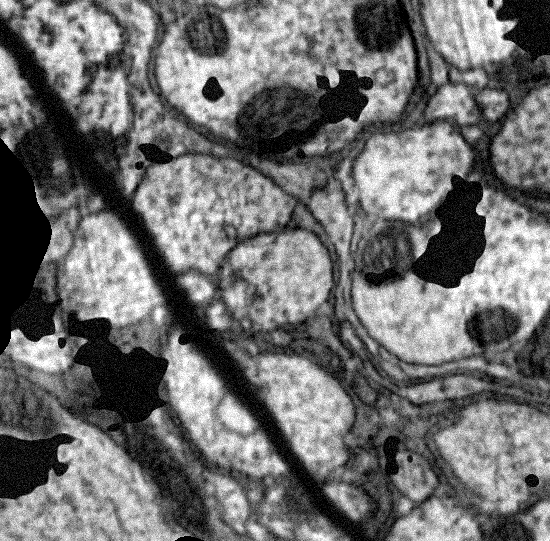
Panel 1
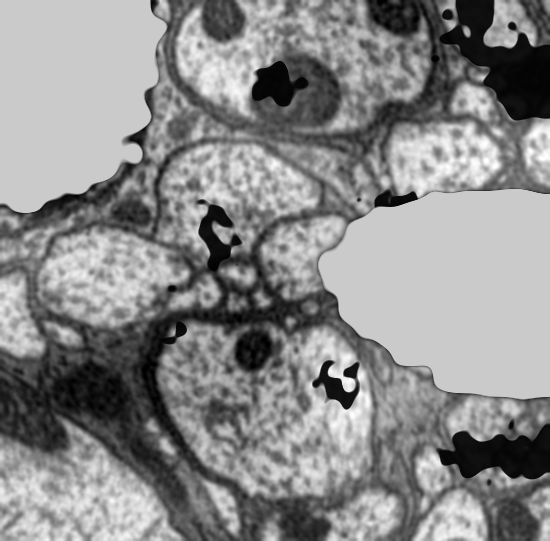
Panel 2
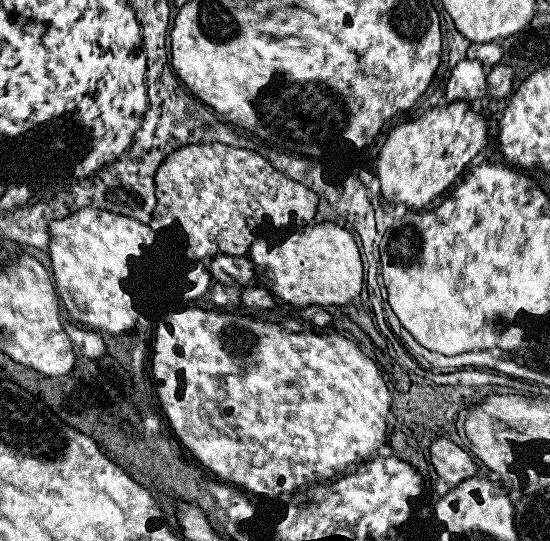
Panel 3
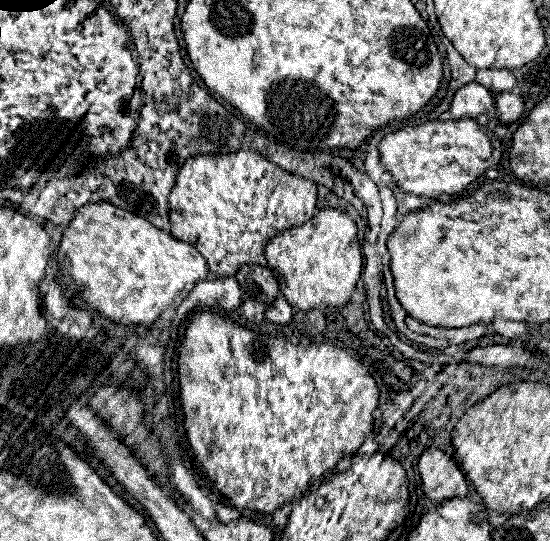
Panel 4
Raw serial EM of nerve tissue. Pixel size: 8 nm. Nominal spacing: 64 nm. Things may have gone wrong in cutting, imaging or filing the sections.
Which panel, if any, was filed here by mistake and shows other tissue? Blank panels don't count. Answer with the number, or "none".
none

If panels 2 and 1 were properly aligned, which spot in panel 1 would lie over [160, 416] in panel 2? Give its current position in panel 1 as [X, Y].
[170, 404]

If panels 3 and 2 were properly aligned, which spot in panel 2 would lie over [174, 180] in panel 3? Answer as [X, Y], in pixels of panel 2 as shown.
[176, 189]

